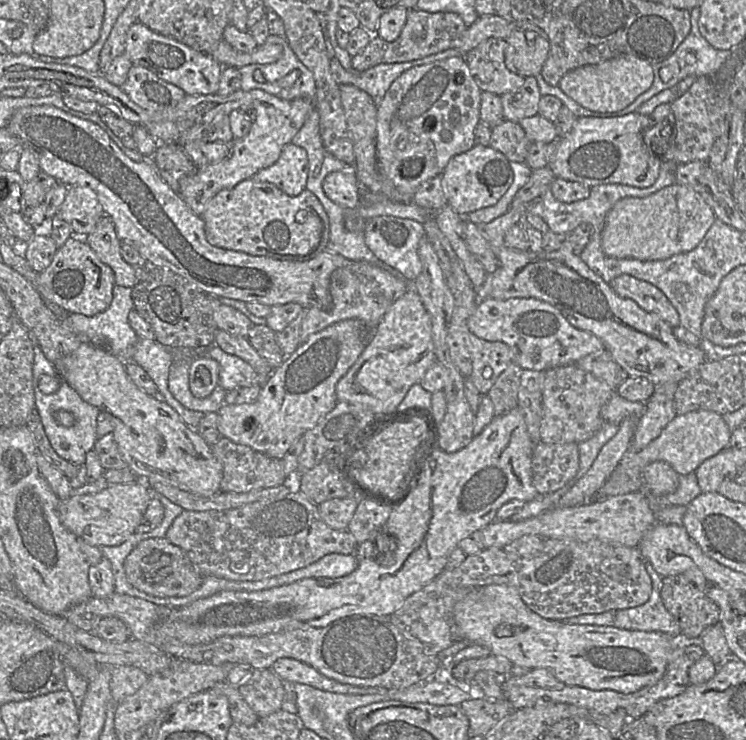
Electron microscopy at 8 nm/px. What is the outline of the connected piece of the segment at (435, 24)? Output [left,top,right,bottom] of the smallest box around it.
[351,9,466,71]

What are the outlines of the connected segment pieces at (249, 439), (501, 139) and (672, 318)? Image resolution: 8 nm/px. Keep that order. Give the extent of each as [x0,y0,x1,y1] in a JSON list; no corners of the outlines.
[[217,319,368,459],[489,120,530,162],[609,274,680,327]]

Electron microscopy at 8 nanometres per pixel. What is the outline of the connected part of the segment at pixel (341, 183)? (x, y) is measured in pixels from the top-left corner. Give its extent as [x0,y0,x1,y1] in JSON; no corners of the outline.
[322,170,362,209]

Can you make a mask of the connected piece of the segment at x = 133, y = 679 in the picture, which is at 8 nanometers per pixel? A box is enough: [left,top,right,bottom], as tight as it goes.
[109,665,149,703]

